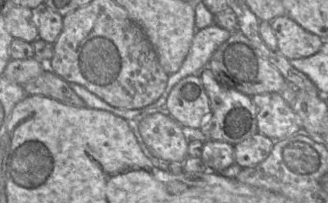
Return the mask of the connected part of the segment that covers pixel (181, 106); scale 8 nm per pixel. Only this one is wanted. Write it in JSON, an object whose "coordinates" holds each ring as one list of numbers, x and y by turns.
{"coordinates":[[182,78,171,89,164,109,182,127,200,128,210,114,210,100,201,78]]}

